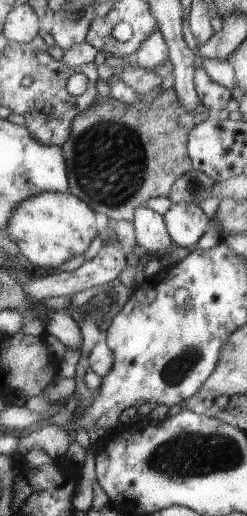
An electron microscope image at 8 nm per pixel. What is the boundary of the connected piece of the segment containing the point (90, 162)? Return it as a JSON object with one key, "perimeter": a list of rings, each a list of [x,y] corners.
{"perimeter":[[[173,89],[162,90],[153,101],[138,100],[127,104],[113,95],[104,93],[87,110],[82,110],[73,123],[73,132],[63,145],[71,177],[71,193],[87,201],[101,218],[115,222],[125,219],[135,221],[140,206],[154,197],[169,197],[176,182],[194,169],[195,163],[189,151],[192,130],[213,116],[204,103],[191,110]]]}

